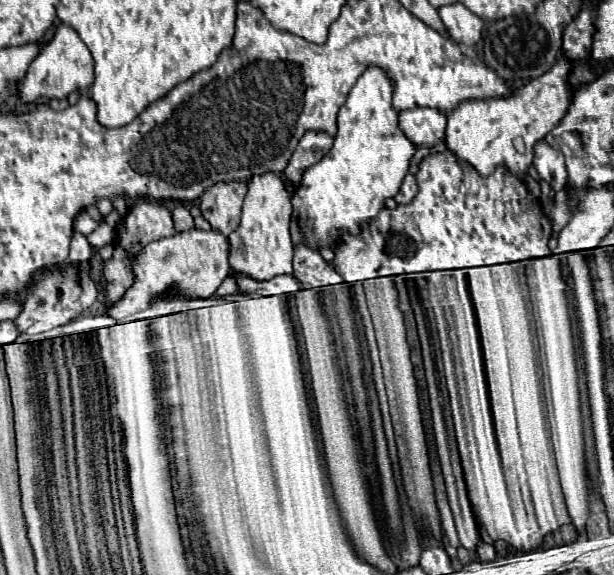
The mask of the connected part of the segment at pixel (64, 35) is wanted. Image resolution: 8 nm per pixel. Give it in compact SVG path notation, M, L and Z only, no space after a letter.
M57 24L55 36L51 42L41 46L39 56L31 62L25 78L19 84L19 96L23 102L35 102L39 98L67 98L71 92L85 92L93 80L93 56L85 42L79 38L79 34L67 26L67 24Z

